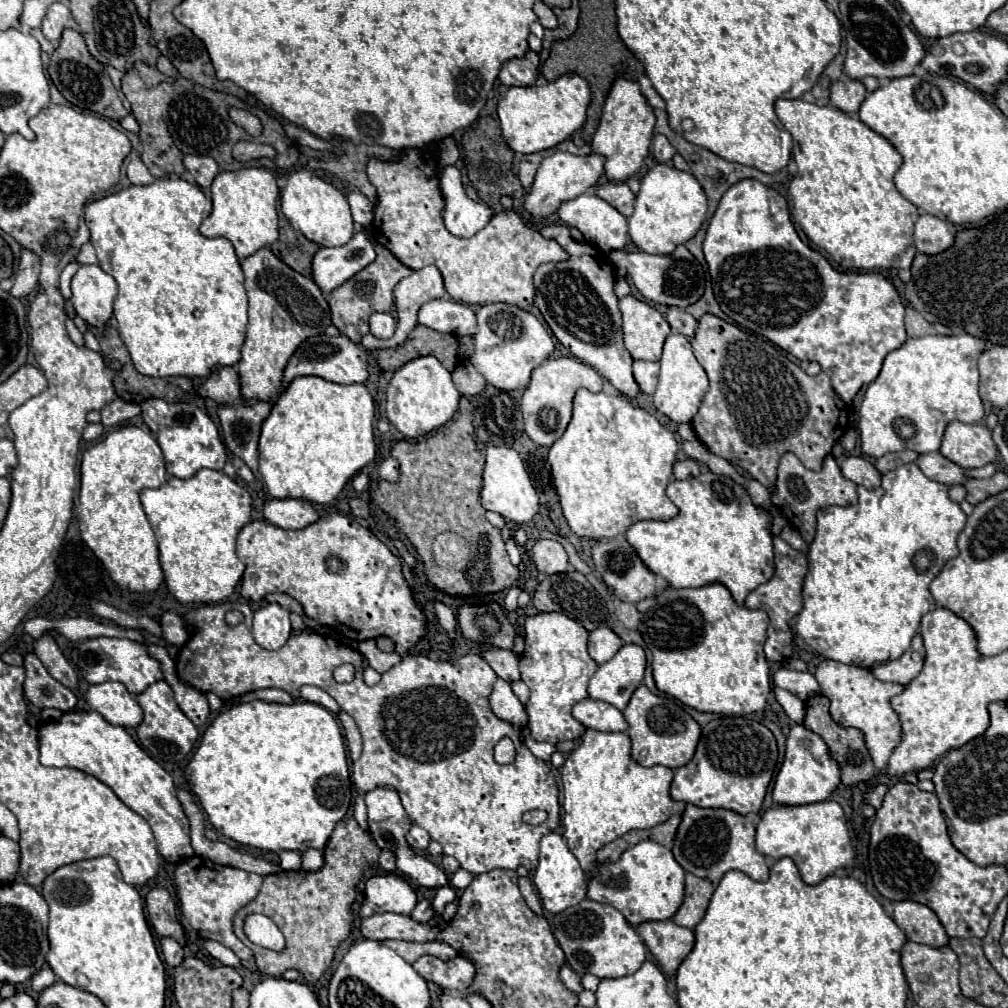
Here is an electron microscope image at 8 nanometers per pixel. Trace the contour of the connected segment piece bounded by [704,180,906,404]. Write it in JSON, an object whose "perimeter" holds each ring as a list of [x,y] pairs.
{"perimeter":[[[740,180],[740,182],[736,182],[736,184],[722,196],[722,200],[720,200],[720,204],[718,204],[718,210],[716,210],[716,214],[712,216],[710,226],[708,226],[708,230],[706,230],[706,238],[704,238],[704,258],[706,258],[706,262],[708,262],[708,272],[710,272],[710,276],[712,276],[714,296],[716,296],[716,302],[720,304],[722,312],[724,312],[728,318],[732,318],[738,326],[742,326],[742,328],[746,328],[746,330],[752,330],[754,334],[760,334],[760,336],[768,338],[770,342],[778,344],[782,350],[786,350],[788,354],[796,356],[798,360],[818,362],[818,364],[822,366],[822,370],[830,376],[836,394],[838,394],[846,404],[852,402],[852,398],[856,396],[856,392],[858,392],[864,384],[870,384],[870,382],[878,376],[878,372],[880,372],[880,368],[882,368],[882,360],[886,358],[886,354],[892,352],[892,350],[896,350],[896,348],[900,348],[900,346],[906,342],[906,332],[904,332],[904,306],[902,306],[902,302],[900,302],[900,296],[898,296],[896,288],[894,288],[884,276],[880,276],[878,272],[866,272],[866,274],[854,274],[854,272],[844,274],[844,272],[836,272],[820,252],[812,250],[810,246],[806,246],[806,244],[798,238],[796,228],[794,228],[794,224],[792,224],[792,220],[790,220],[790,212],[788,212],[788,204],[786,204],[784,196],[778,194],[776,190],[772,190],[772,188],[764,186],[764,184],[760,184],[758,180]]]}

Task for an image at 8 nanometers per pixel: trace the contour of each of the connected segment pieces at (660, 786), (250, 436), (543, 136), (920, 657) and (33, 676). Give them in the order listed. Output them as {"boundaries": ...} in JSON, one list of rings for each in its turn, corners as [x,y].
{"boundaries":[[[[586,730],[586,732],[584,732],[580,744],[570,752],[570,756],[566,758],[566,762],[564,762],[564,766],[562,766],[562,784],[564,784],[564,806],[562,806],[564,812],[562,812],[562,824],[564,824],[564,838],[566,838],[566,844],[568,844],[568,850],[578,858],[578,862],[580,862],[580,866],[582,866],[586,878],[598,876],[598,870],[594,870],[594,866],[596,866],[596,852],[598,852],[604,844],[608,844],[608,842],[612,842],[612,840],[624,836],[626,832],[630,832],[630,830],[634,830],[634,828],[646,830],[646,828],[652,828],[652,826],[656,826],[656,824],[666,822],[672,814],[682,814],[682,812],[684,812],[684,806],[686,806],[686,804],[684,804],[684,802],[676,802],[676,800],[670,798],[672,776],[674,776],[674,772],[672,772],[670,768],[664,768],[664,766],[652,766],[652,768],[638,766],[638,764],[630,758],[630,740],[628,740],[628,734],[624,734],[624,732],[598,732],[598,730]]],[[[260,400],[256,404],[222,406],[218,408],[222,440],[226,448],[242,458],[246,466],[258,476],[258,438],[262,422],[272,410],[272,400]]],[[[564,74],[546,86],[512,86],[498,104],[502,136],[514,152],[532,154],[548,150],[584,126],[588,104],[590,88],[578,74]]],[[[916,634],[912,646],[898,660],[884,662],[872,668],[870,672],[874,674],[874,678],[882,682],[894,682],[906,686],[910,680],[914,680],[920,674],[922,664],[924,664],[924,644],[922,644],[922,636]]],[[[36,654],[24,656],[24,668],[26,668],[26,680],[24,680],[24,694],[36,708],[58,708],[62,712],[68,712],[76,706],[76,696],[70,688],[62,686],[58,680],[54,680],[42,662],[36,658]]]]}

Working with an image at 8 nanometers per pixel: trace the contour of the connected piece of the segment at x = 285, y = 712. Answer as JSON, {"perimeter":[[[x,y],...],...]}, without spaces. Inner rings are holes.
{"perimeter":[[[254,700],[248,704],[234,704],[228,710],[220,712],[210,726],[206,728],[202,742],[198,746],[198,750],[194,752],[192,760],[186,766],[186,780],[190,791],[202,806],[203,812],[208,814],[208,820],[212,822],[212,826],[226,838],[232,838],[234,842],[242,844],[242,846],[250,846],[250,848],[260,848],[260,850],[270,850],[270,852],[280,852],[280,850],[296,850],[296,852],[304,852],[308,848],[318,848],[324,850],[326,842],[336,826],[336,822],[340,822],[350,808],[350,800],[352,800],[352,784],[350,784],[350,770],[348,770],[348,762],[346,762],[346,746],[344,746],[344,738],[340,732],[340,724],[334,718],[332,712],[328,712],[326,708],[306,702],[306,700],[298,700],[294,704],[268,704],[262,700]]]}

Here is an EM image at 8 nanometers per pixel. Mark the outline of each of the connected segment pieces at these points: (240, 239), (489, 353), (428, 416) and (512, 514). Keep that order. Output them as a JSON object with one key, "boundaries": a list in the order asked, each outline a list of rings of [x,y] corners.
{"boundaries":[[[[242,168],[220,172],[212,182],[212,212],[202,222],[200,232],[206,238],[224,236],[232,242],[240,260],[278,240],[278,186],[276,178],[266,168]]],[[[484,304],[476,312],[478,334],[474,336],[474,354],[470,356],[472,366],[498,390],[516,390],[528,386],[532,368],[548,360],[554,352],[552,336],[540,324],[540,320],[512,304]]],[[[434,356],[410,360],[400,370],[396,370],[386,388],[386,396],[386,416],[390,424],[396,426],[410,440],[418,440],[452,420],[460,400],[460,392],[456,390],[450,372]]],[[[490,446],[486,450],[486,466],[484,466],[484,482],[480,490],[480,502],[484,510],[498,512],[508,522],[518,526],[530,522],[538,512],[538,494],[530,482],[530,476],[524,468],[522,458],[516,450],[506,446]]]]}

